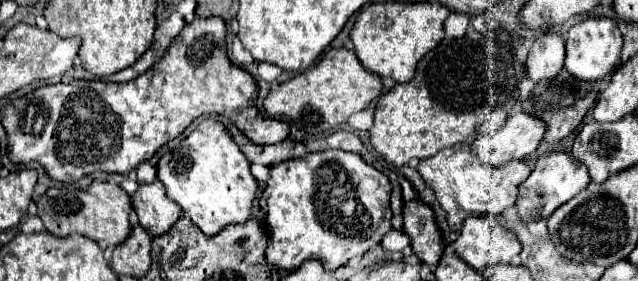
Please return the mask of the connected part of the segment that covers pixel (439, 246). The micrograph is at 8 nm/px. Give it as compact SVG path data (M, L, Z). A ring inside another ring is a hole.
M421 200L403 202L403 230L411 238L411 248L425 264L437 264L443 254L443 234L435 222L433 210Z

